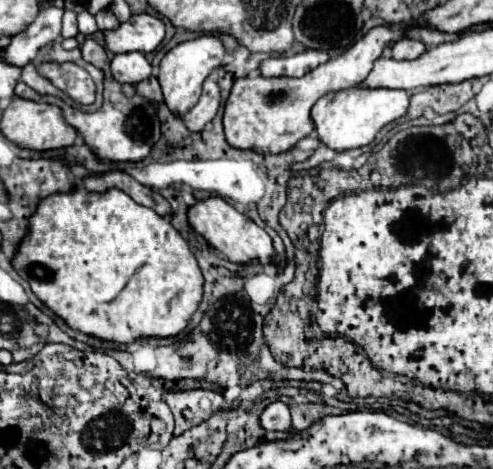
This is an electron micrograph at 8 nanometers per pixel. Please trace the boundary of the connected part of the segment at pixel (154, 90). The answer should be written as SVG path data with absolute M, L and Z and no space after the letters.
M149 77L149 79L141 81L141 83L137 83L135 89L137 89L137 93L139 93L143 99L147 99L147 101L151 101L151 103L161 103L161 101L163 101L163 93L161 93L159 81L157 81L155 77Z

